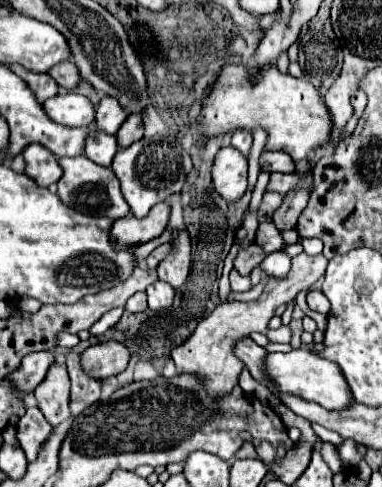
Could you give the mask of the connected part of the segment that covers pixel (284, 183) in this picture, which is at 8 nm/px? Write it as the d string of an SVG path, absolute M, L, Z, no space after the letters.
M272 173L266 191L274 191L274 193L280 193L282 197L286 197L290 191L294 191L294 189L298 189L302 185L306 185L312 191L314 189L312 177L306 177L306 175L300 175L300 173L292 173L292 175Z

